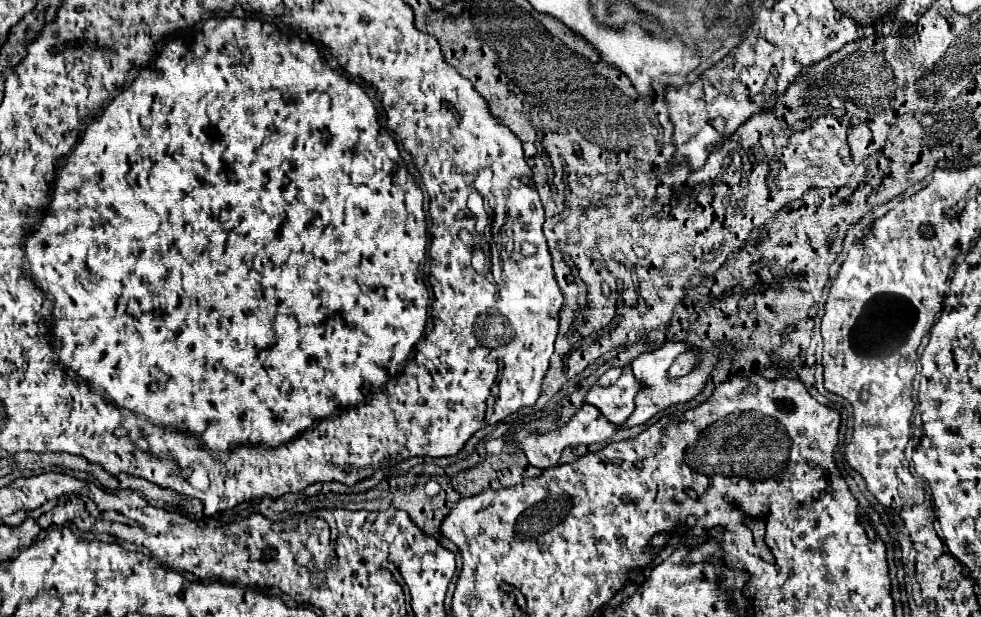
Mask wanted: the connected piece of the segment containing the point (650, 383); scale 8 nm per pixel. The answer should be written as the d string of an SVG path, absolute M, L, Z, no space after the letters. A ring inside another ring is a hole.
M667 342L667 344L661 346L659 350L655 350L655 352L645 352L645 354L641 354L639 358L635 358L635 360L631 362L631 370L633 370L633 374L635 374L635 380L639 380L641 388L639 388L639 392L637 392L637 396L635 396L635 412L631 414L631 418L627 420L627 424L625 424L623 428L631 428L631 426L637 426L637 424L643 424L643 422L647 422L651 416L655 416L657 412L661 412L661 410L665 410L665 408L669 408L669 406L673 406L673 404L685 404L685 402L689 402L691 398L695 398L695 396L703 390L709 372L713 370L713 366L717 364L717 360L721 358L721 356L719 356L721 346L715 346L715 352L701 352L701 350L699 350L701 362L699 362L699 366L697 366L695 372L691 372L691 374L687 374L687 376L683 376L683 378L669 378L669 374L667 374L667 370L669 370L669 366L673 364L673 360L675 360L679 354L683 354L683 352L691 350L691 348L693 348L693 346L683 344L683 342Z

